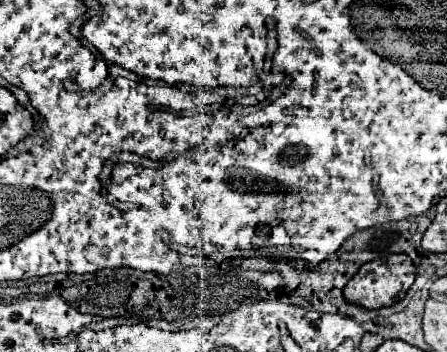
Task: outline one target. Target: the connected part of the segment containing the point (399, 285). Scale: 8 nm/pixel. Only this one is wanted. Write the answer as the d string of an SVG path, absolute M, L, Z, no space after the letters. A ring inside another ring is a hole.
M390 254L384 258L376 258L372 262L366 262L356 276L344 286L344 298L348 302L360 304L368 310L392 306L396 300L402 300L408 292L408 288L414 284L414 264L406 254Z

